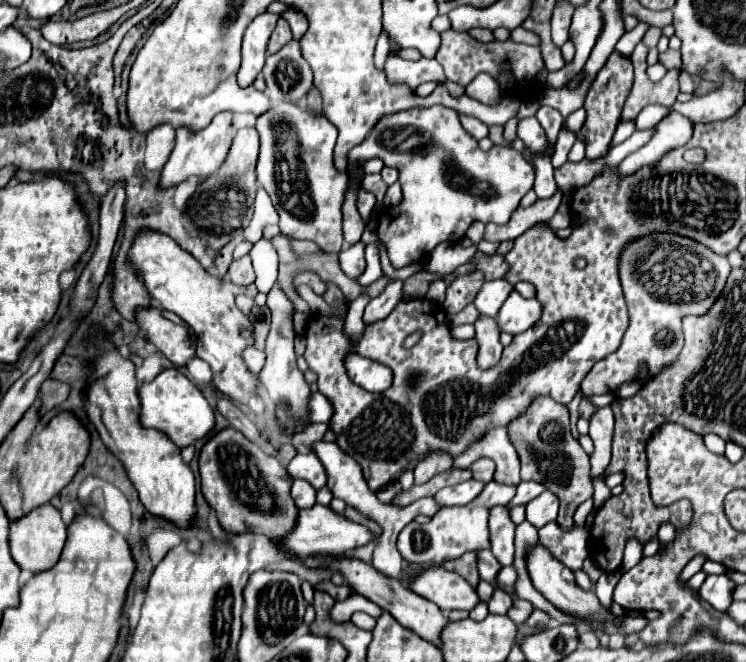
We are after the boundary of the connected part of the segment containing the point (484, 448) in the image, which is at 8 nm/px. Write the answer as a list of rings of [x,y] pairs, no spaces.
[[[494,426],[486,430],[482,440],[474,440],[466,452],[456,456],[454,466],[468,468],[474,460],[480,460],[480,458],[492,458],[496,462],[494,480],[498,484],[508,484],[508,486],[520,484],[520,460],[504,428]]]

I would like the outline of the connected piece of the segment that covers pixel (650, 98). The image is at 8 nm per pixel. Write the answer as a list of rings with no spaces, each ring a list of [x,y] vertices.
[[[640,42],[630,56],[634,66],[634,86],[624,104],[622,120],[634,120],[638,112],[648,104],[662,104],[672,108],[672,104],[676,102],[680,72],[668,70],[660,82],[652,82],[646,74],[646,54],[648,54],[648,48],[644,46],[644,42]]]

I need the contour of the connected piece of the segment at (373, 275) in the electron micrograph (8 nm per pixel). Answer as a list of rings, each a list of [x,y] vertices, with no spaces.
[[[368,244],[366,246],[366,268],[358,278],[360,286],[368,286],[372,282],[376,282],[382,276],[382,268],[380,268],[380,250],[376,248],[376,244]]]

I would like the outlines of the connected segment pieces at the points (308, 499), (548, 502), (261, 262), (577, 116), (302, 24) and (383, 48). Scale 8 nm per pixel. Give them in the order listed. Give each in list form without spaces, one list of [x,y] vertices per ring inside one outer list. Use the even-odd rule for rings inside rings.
[[[294,480],[292,498],[298,508],[312,508],[316,504],[316,488],[306,480]]]
[[[544,492],[538,498],[526,504],[526,520],[532,522],[536,528],[556,520],[558,516],[558,498],[552,492]]]
[[[258,240],[254,244],[254,248],[250,250],[252,256],[252,264],[256,270],[256,288],[258,292],[268,294],[268,290],[272,290],[272,286],[276,284],[276,276],[278,276],[278,254],[274,250],[274,246],[268,240]]]
[[[580,108],[580,110],[576,110],[574,114],[570,114],[564,124],[566,124],[566,128],[568,128],[570,132],[578,132],[578,130],[582,128],[584,120],[586,120],[586,112],[584,112],[584,108]]]
[[[290,8],[288,12],[284,12],[284,14],[282,14],[282,18],[290,24],[292,34],[294,34],[294,38],[296,38],[296,40],[300,40],[300,38],[304,36],[304,32],[308,30],[308,20],[306,20],[306,16],[304,16],[300,10]]]
[[[386,32],[380,34],[378,38],[378,44],[376,44],[376,66],[382,70],[384,66],[384,60],[388,58],[388,52],[390,52],[390,38]]]

